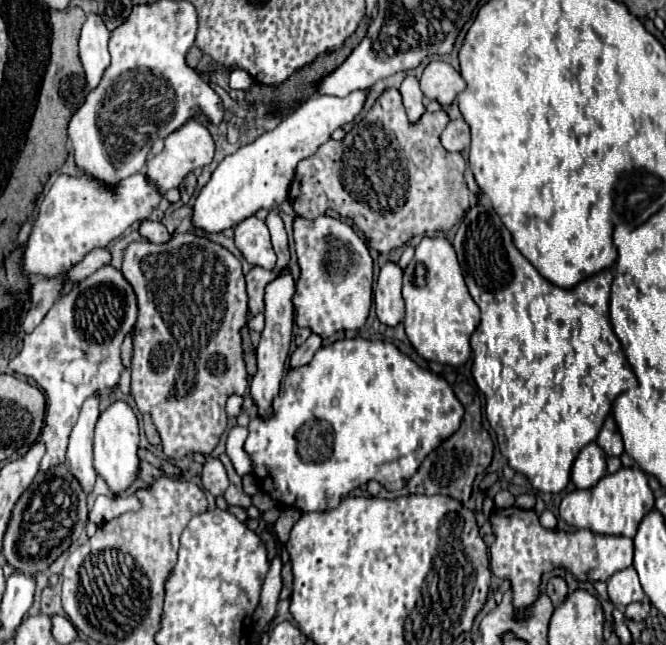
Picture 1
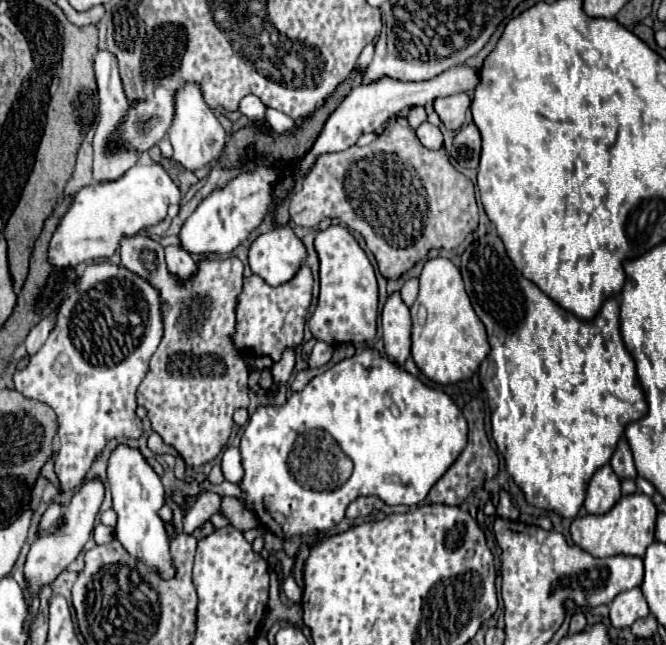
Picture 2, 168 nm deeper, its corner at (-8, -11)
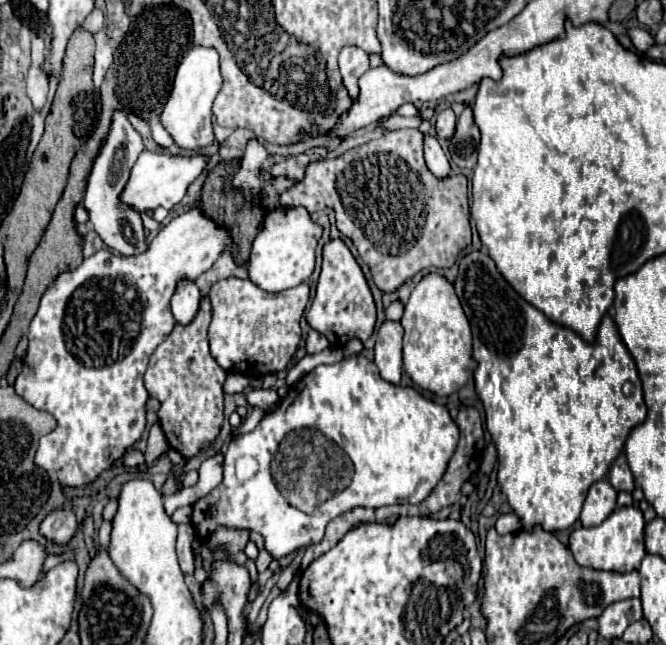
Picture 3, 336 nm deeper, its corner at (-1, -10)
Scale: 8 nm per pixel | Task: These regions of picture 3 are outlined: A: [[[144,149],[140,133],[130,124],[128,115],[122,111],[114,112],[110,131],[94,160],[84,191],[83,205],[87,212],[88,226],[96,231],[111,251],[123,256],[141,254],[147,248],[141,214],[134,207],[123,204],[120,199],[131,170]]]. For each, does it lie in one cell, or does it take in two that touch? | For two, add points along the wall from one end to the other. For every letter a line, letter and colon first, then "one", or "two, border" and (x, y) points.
A: one

